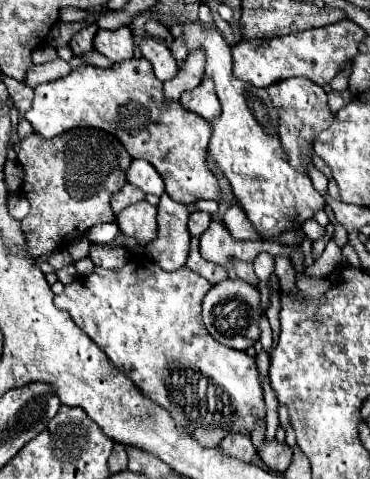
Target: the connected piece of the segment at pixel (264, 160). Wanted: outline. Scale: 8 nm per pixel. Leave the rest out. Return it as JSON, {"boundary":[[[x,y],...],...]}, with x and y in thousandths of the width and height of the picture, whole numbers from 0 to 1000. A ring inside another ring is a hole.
{"boundary":[[[500,44],[500,90],[511,106],[554,102],[559,136],[554,157],[581,169],[586,198],[597,207],[603,236],[570,257],[570,299],[559,319],[576,328],[581,344],[619,374],[635,415],[651,424],[673,466],[711,499],[754,495],[770,482],[814,474],[830,457],[878,432],[878,415],[846,395],[841,374],[797,357],[770,336],[770,315],[749,282],[749,232],[716,186],[695,186],[662,169],[646,169],[624,152],[624,98],[603,86],[597,69],[559,61],[543,48]]]}

